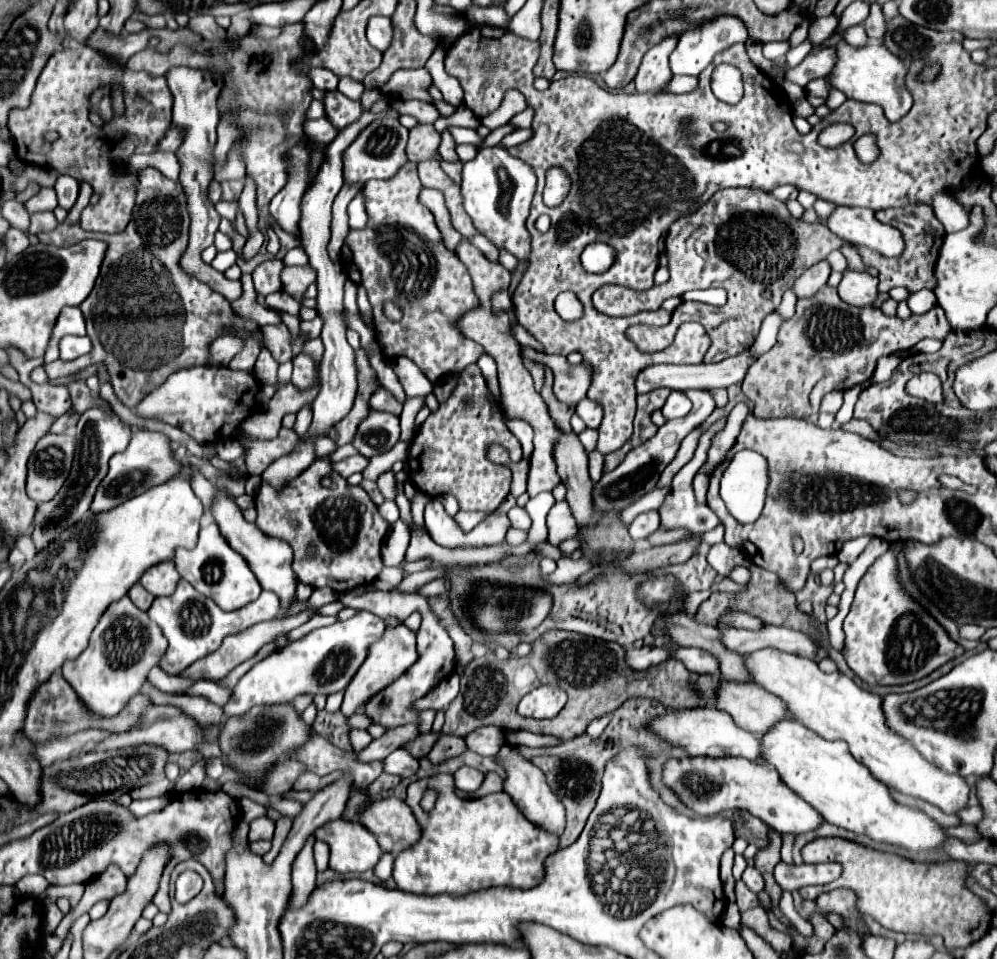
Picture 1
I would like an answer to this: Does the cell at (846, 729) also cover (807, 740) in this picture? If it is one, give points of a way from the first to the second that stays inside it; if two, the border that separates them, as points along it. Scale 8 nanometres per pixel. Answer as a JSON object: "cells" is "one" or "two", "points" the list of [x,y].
{"cells":"two","points":[[792,717],[808,729],[818,733],[819,736],[824,737],[824,739],[845,741],[854,759],[866,765],[870,773],[887,786]]}

